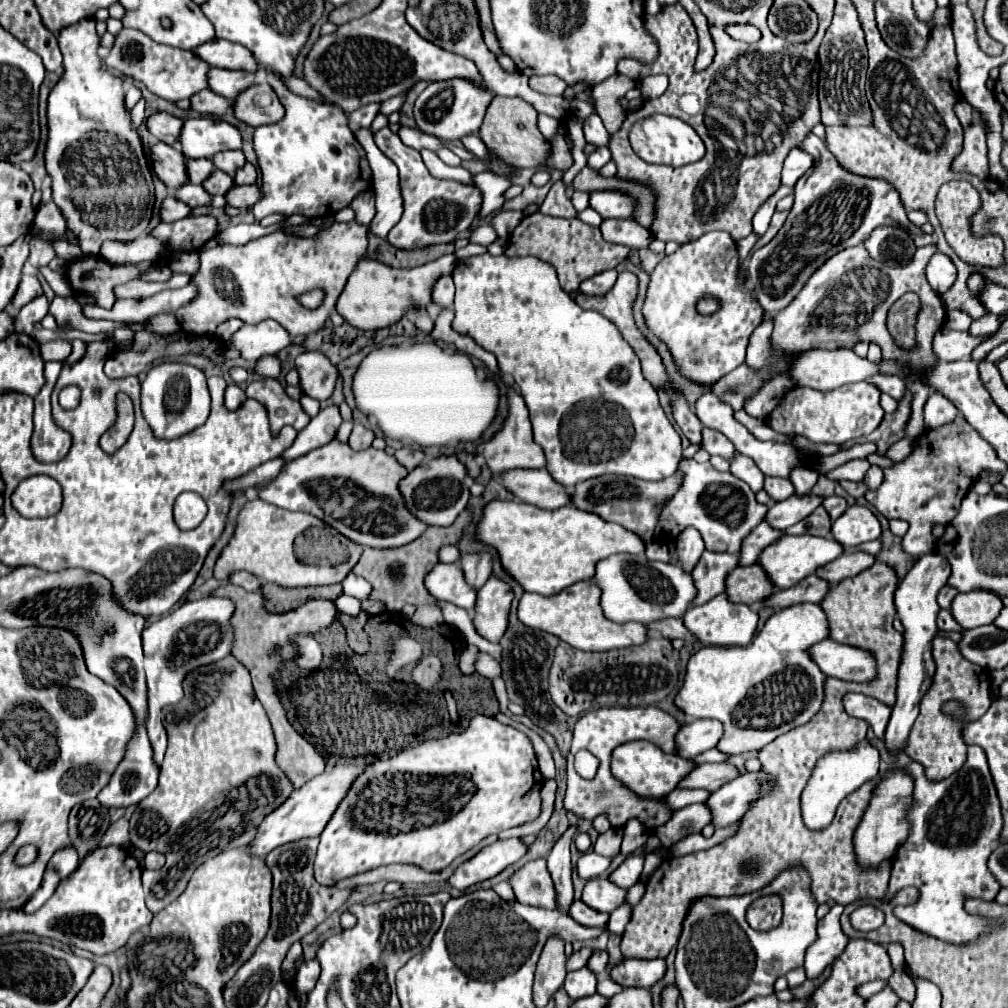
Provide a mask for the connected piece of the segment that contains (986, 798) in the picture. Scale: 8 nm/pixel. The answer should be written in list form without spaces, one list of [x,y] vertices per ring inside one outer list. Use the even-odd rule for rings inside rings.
[[[968,746],[968,760],[964,766],[954,772],[952,776],[932,782],[932,784],[922,784],[922,764],[910,762],[904,766],[908,774],[916,778],[916,806],[910,814],[912,818],[912,834],[908,836],[908,842],[898,850],[894,862],[892,862],[892,872],[890,872],[890,882],[888,890],[882,898],[882,902],[890,902],[896,892],[900,892],[906,886],[916,886],[920,890],[920,900],[914,906],[896,906],[894,914],[902,922],[908,922],[912,928],[932,934],[940,940],[946,942],[956,942],[964,944],[970,940],[980,938],[980,934],[986,934],[990,930],[990,922],[982,916],[970,916],[970,914],[954,914],[964,910],[964,902],[968,898],[980,898],[980,900],[994,900],[996,894],[1000,892],[1000,884],[994,878],[994,874],[988,870],[988,856],[1000,842],[1000,832],[1002,832],[1002,812],[1000,812],[1000,800],[992,782],[992,774],[986,764],[986,754],[978,746]]]

